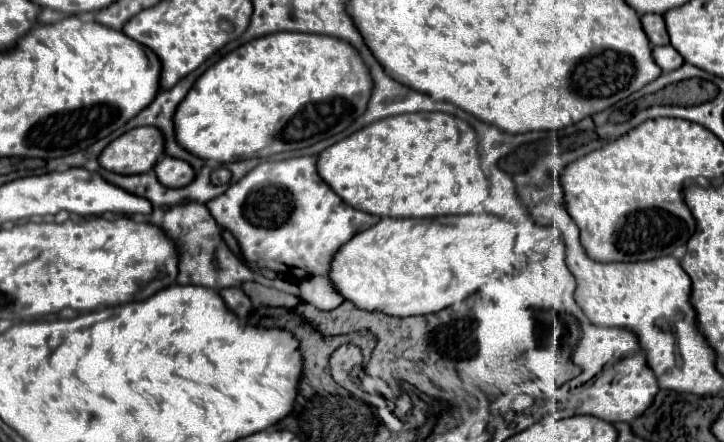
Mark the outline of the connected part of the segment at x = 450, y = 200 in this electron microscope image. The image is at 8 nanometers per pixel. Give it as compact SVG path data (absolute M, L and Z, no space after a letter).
M442 112L398 114L360 128L318 154L318 174L356 210L394 218L432 218L478 212L490 186L482 170L478 136L460 118Z

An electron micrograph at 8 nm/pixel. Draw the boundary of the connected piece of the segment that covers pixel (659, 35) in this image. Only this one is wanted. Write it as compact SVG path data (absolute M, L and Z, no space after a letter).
M644 14L640 20L642 20L642 28L644 28L650 44L654 44L654 46L668 44L666 24L664 24L664 20L662 20L660 14Z

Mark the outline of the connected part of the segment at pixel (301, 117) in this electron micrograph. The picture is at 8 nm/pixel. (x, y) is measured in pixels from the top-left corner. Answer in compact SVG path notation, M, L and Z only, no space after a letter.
M302 32L268 34L242 44L194 82L174 114L176 142L190 154L220 164L300 150L348 128L366 110L370 92L368 68L348 42Z

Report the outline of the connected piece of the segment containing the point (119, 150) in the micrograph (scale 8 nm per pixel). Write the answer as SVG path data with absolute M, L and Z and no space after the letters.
M146 126L134 128L112 140L98 156L98 162L108 172L130 176L150 172L160 154L162 154L162 134Z

